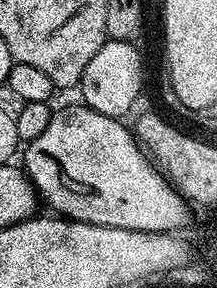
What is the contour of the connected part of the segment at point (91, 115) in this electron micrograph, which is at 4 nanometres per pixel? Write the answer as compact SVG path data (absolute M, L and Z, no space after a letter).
M84 105L69 107L66 111L58 110L51 117L47 129L43 129L42 135L24 144L23 170L37 190L40 202L44 206L46 203L50 207L48 210L58 216L123 230L176 232L176 227L188 221L190 204L150 162L134 132L123 124L120 118L104 116Z

